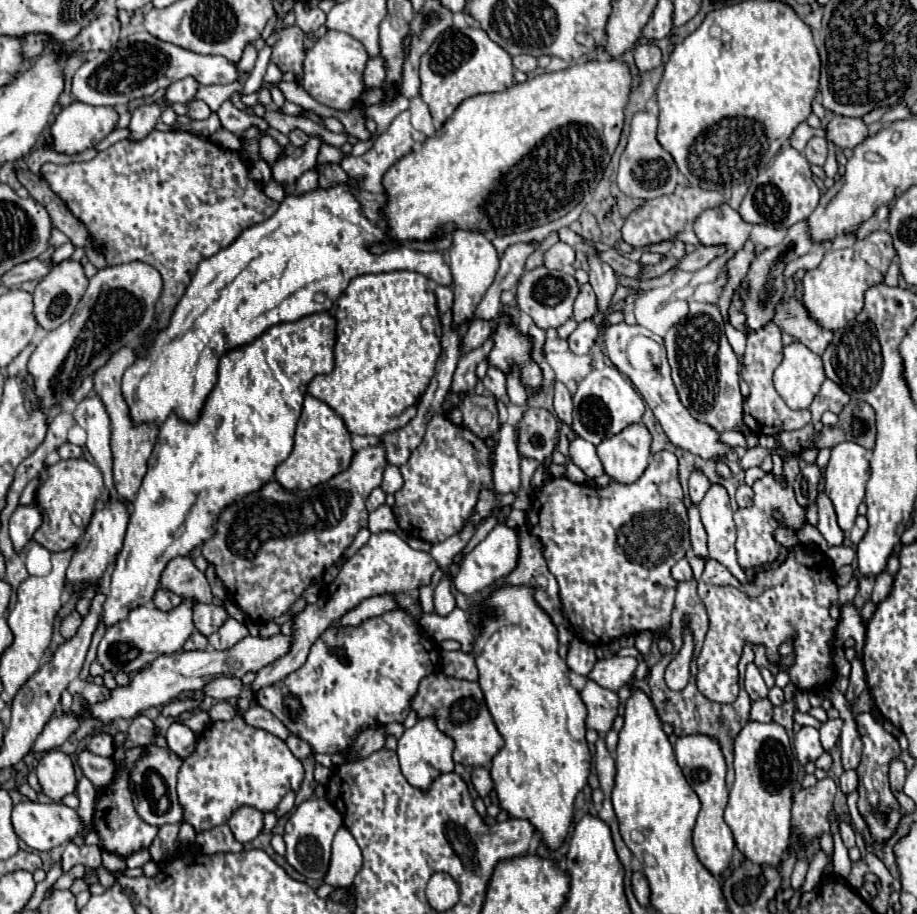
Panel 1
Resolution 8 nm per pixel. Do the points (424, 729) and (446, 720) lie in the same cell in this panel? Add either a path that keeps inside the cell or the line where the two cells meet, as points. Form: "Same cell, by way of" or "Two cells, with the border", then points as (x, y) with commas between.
Two cells, with the border (418, 719), (432, 718), (435, 720), (437, 728), (453, 740), (454, 750), (452, 757), (454, 763)

